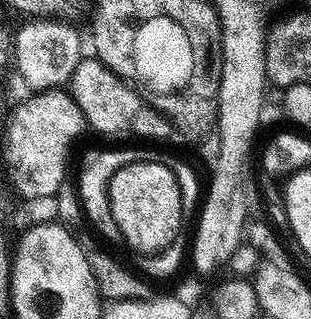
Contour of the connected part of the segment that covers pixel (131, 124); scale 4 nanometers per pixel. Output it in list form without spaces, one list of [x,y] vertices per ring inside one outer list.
[[[95,56],[82,57],[79,68],[71,76],[67,84],[67,92],[79,104],[85,117],[85,125],[90,131],[98,130],[101,134],[138,134],[141,138],[165,138],[171,134],[171,123],[164,114],[144,101],[142,95],[125,79],[120,78],[111,68],[107,68]]]

